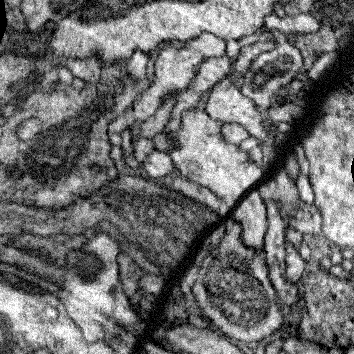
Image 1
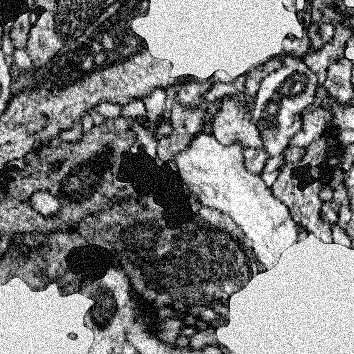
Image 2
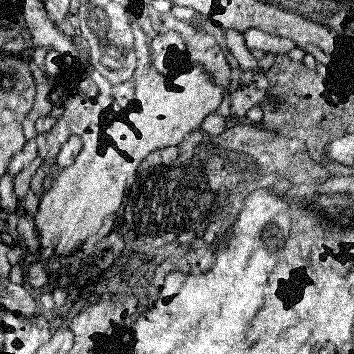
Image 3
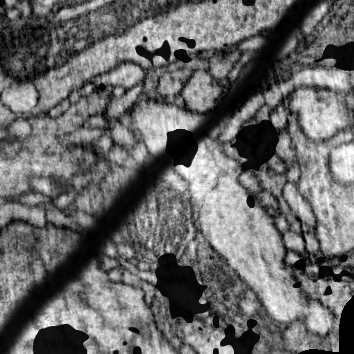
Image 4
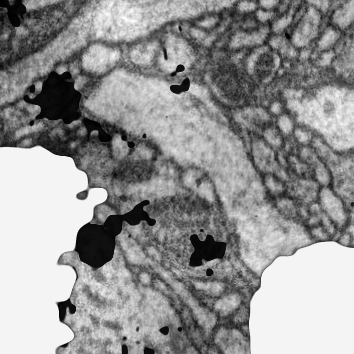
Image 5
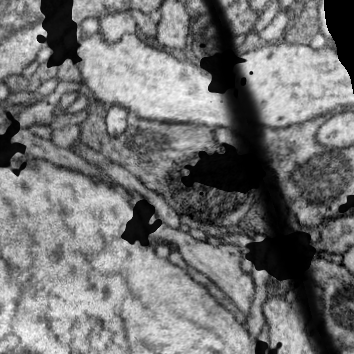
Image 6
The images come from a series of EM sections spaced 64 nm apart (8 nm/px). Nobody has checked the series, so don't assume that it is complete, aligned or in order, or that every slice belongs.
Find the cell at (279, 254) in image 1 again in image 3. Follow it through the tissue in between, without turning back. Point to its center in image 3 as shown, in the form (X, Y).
(67, 151)

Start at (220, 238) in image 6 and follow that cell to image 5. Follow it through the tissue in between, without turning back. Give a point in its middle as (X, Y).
(213, 287)

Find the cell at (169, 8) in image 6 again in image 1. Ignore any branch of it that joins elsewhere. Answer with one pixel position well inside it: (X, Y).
(228, 104)

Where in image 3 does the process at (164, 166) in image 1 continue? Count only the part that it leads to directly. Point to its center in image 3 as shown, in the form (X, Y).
(213, 124)

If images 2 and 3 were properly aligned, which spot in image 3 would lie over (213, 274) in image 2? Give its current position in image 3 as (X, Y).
(176, 206)

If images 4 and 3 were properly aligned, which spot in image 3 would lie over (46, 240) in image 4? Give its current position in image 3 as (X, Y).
(317, 202)

